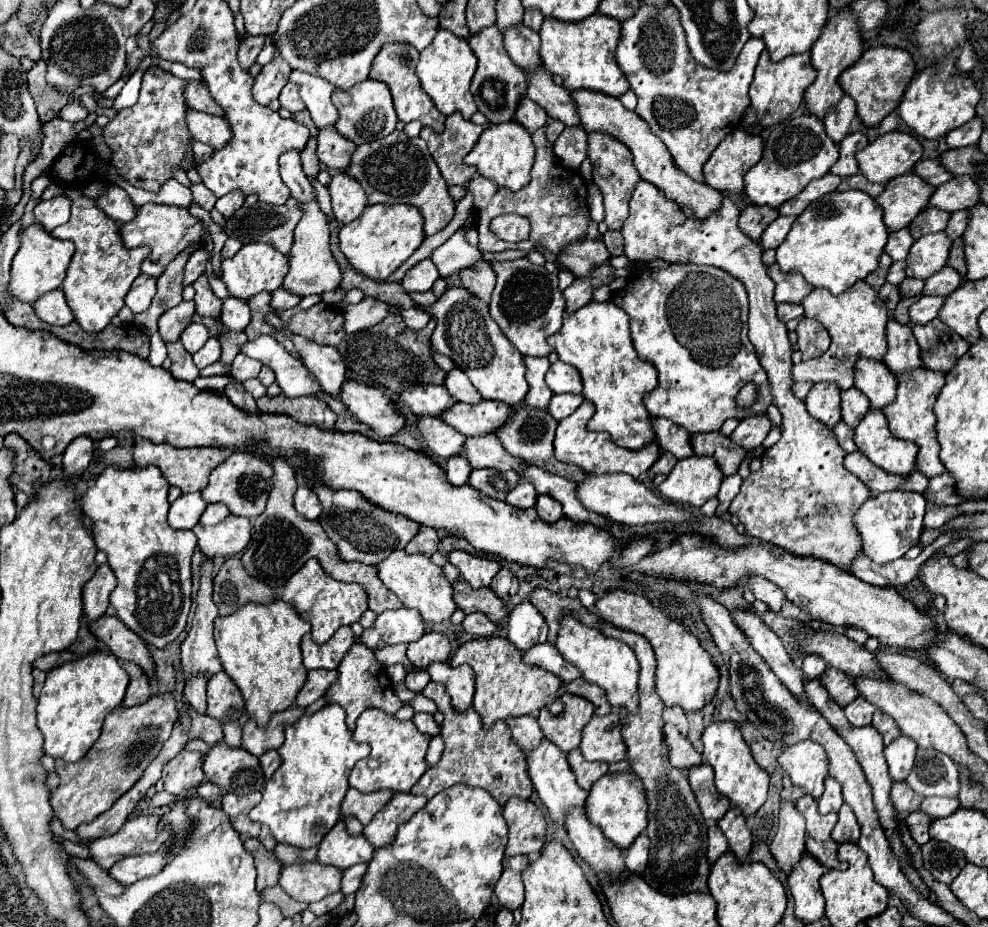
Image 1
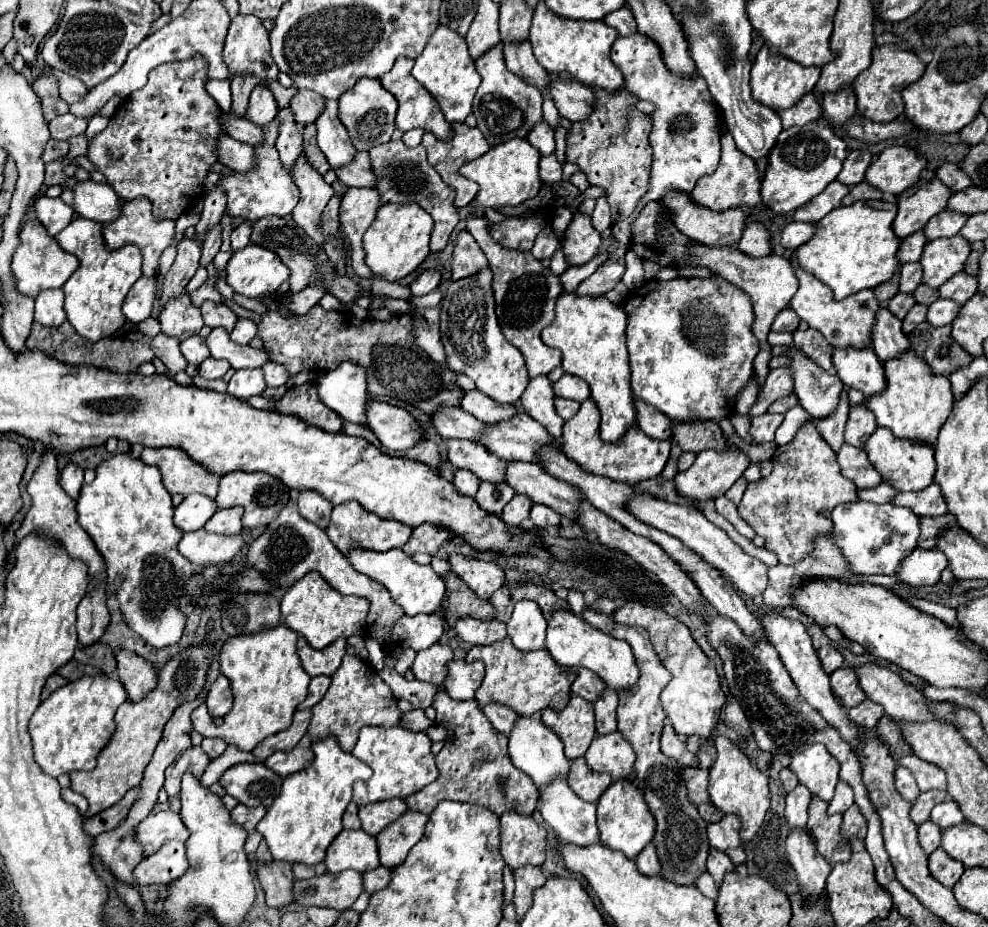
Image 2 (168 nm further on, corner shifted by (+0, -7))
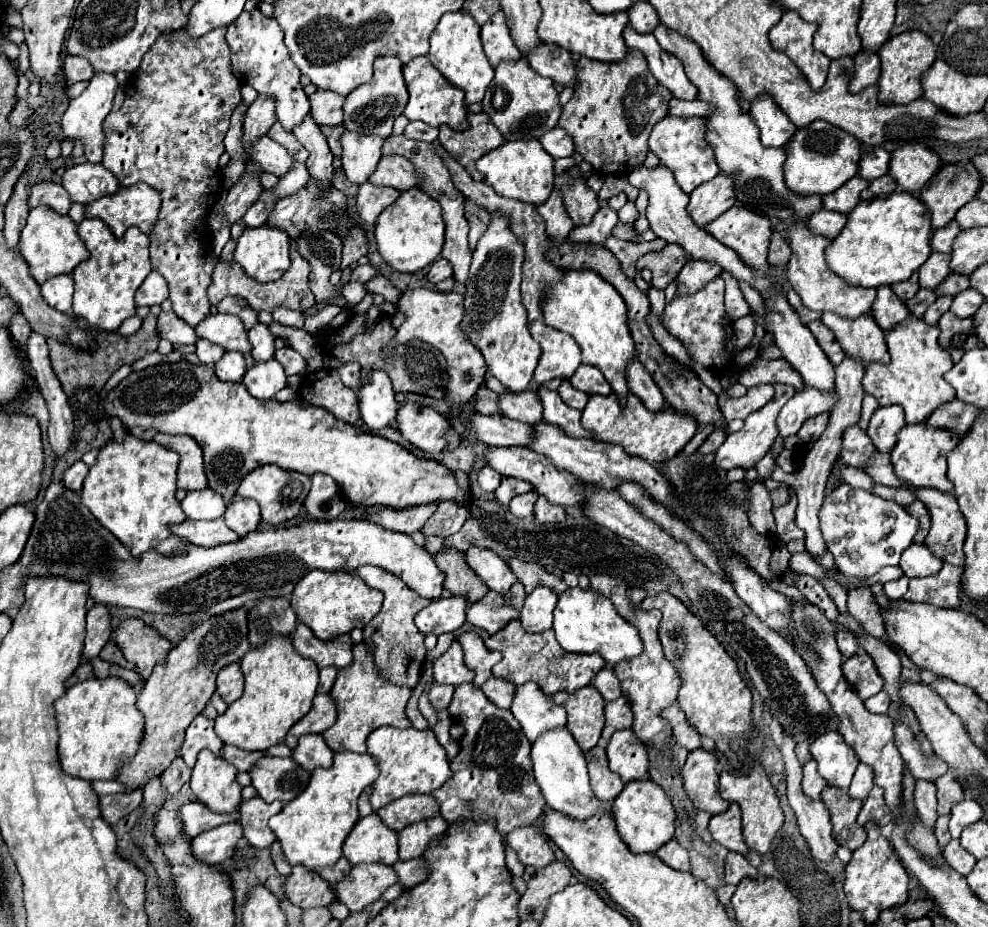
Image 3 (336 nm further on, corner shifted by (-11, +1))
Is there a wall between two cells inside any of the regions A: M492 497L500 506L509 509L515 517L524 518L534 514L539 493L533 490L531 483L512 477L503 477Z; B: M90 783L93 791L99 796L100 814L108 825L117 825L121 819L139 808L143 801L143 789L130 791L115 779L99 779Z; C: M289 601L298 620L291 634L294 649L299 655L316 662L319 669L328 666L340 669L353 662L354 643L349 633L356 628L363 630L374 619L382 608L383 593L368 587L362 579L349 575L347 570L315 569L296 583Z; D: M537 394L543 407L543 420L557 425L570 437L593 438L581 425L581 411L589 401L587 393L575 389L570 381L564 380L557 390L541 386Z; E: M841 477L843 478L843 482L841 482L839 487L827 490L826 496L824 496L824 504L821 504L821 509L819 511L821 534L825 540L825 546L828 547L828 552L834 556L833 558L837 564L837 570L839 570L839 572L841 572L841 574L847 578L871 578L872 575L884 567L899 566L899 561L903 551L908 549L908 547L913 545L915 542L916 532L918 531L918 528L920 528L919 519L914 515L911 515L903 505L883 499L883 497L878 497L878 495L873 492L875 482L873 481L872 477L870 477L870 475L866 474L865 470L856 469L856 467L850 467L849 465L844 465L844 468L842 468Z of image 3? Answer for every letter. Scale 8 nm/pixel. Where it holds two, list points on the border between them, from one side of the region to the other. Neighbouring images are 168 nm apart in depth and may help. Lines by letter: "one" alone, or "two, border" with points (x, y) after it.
A: two, border (532, 490), (516, 494), (509, 502), (508, 508)
B: two, border (130, 791), (102, 794), (99, 797)
C: two, border (298, 622), (305, 624), (323, 640), (337, 634), (348, 633)
D: two, border (557, 389), (559, 396), (567, 404), (580, 411)
E: two, border (842, 482), (847, 482), (872, 492)

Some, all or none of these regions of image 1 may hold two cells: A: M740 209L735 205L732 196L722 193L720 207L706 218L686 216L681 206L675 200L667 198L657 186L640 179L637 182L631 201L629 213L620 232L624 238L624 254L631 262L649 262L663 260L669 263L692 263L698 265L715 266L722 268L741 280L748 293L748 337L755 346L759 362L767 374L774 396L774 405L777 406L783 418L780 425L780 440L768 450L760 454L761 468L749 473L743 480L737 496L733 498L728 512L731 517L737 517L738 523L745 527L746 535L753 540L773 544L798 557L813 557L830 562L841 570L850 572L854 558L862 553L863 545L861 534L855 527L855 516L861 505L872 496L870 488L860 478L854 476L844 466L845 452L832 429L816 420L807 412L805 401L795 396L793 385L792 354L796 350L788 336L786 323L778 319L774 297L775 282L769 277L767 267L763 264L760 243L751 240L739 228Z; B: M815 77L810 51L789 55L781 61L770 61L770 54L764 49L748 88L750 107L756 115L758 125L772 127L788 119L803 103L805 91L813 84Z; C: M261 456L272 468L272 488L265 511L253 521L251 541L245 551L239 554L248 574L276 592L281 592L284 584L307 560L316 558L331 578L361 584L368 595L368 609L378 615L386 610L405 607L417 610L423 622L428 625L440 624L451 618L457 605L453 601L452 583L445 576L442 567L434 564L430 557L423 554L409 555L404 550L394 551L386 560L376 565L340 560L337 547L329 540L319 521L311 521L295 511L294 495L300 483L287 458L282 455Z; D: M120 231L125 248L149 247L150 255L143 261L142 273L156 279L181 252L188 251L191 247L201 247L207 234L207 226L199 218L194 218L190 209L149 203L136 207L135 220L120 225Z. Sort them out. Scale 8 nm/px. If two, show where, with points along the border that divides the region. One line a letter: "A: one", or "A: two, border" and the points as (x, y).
A: one
B: one
C: two, border (376, 565), (378, 578), (403, 606)
D: one

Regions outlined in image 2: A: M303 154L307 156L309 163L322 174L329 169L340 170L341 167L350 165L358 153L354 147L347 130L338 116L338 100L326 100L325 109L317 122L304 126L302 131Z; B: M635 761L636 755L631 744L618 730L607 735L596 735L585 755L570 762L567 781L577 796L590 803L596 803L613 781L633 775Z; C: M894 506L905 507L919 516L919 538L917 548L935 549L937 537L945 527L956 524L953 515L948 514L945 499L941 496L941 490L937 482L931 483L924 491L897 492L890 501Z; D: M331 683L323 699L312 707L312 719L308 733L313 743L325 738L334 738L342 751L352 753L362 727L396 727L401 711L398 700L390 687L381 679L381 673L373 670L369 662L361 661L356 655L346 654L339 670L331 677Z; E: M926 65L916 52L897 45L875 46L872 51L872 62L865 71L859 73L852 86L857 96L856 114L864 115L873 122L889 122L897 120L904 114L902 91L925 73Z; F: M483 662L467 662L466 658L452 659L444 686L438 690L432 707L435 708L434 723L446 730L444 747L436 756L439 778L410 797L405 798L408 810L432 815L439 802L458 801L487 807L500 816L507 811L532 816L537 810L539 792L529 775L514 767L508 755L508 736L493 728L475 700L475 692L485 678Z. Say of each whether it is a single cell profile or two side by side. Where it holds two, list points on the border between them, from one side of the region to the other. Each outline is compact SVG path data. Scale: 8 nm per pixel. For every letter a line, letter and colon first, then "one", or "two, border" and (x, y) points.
A: two, border (315, 124), (316, 144), (332, 167)
B: two, border (584, 756), (584, 760), (589, 767), (596, 772), (607, 773), (613, 780)
C: two, border (947, 514), (933, 516), (919, 516)
D: one
E: one
F: two, border (441, 689), (456, 700), (474, 698)

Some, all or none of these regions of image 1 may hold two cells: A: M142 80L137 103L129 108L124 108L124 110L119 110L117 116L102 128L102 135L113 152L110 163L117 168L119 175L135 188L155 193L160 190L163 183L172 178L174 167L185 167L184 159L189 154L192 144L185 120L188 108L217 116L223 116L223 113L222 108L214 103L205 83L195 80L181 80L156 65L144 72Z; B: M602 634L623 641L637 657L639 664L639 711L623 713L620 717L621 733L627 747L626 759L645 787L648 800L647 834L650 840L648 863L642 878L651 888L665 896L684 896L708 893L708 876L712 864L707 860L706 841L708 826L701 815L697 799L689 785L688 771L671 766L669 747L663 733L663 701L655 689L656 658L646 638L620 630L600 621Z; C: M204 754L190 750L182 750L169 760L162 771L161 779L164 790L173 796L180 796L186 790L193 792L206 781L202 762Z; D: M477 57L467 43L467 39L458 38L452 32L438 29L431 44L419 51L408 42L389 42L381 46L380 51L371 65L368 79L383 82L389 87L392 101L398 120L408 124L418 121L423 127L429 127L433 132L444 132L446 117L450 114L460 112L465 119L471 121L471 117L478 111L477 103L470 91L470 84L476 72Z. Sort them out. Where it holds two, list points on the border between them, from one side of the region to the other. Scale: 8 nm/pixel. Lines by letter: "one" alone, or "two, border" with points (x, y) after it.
A: two, border (185, 81), (181, 87), (181, 97), (188, 107)
B: one
C: one
D: two, border (420, 51), (415, 67), (415, 75), (432, 103), (446, 116)

